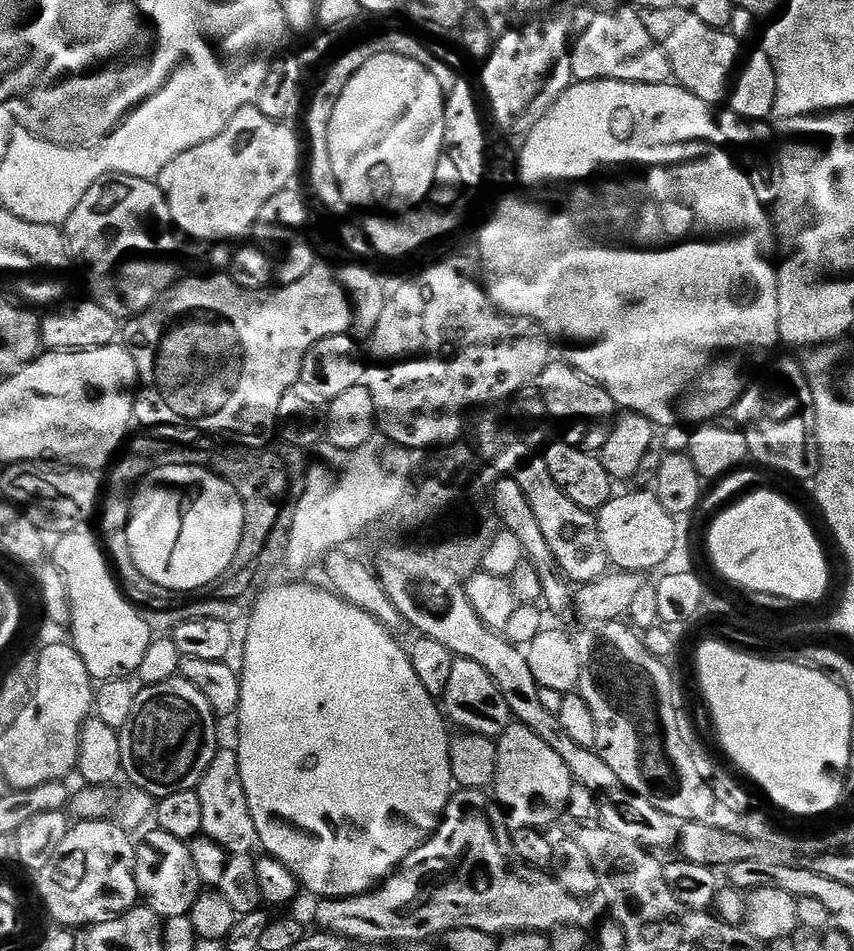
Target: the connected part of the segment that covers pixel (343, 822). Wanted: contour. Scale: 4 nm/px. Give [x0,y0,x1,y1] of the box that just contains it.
[238,582,454,898]

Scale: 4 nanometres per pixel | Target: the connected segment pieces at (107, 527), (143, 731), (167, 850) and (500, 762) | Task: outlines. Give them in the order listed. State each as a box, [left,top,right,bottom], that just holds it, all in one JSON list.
[[98,435,201,606],[118,675,218,800],[136,830,202,918],[494,723,573,829]]

